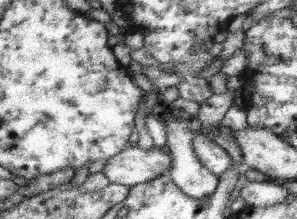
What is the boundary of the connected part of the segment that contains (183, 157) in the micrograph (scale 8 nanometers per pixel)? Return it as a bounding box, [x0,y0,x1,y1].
[157,102,219,200]

